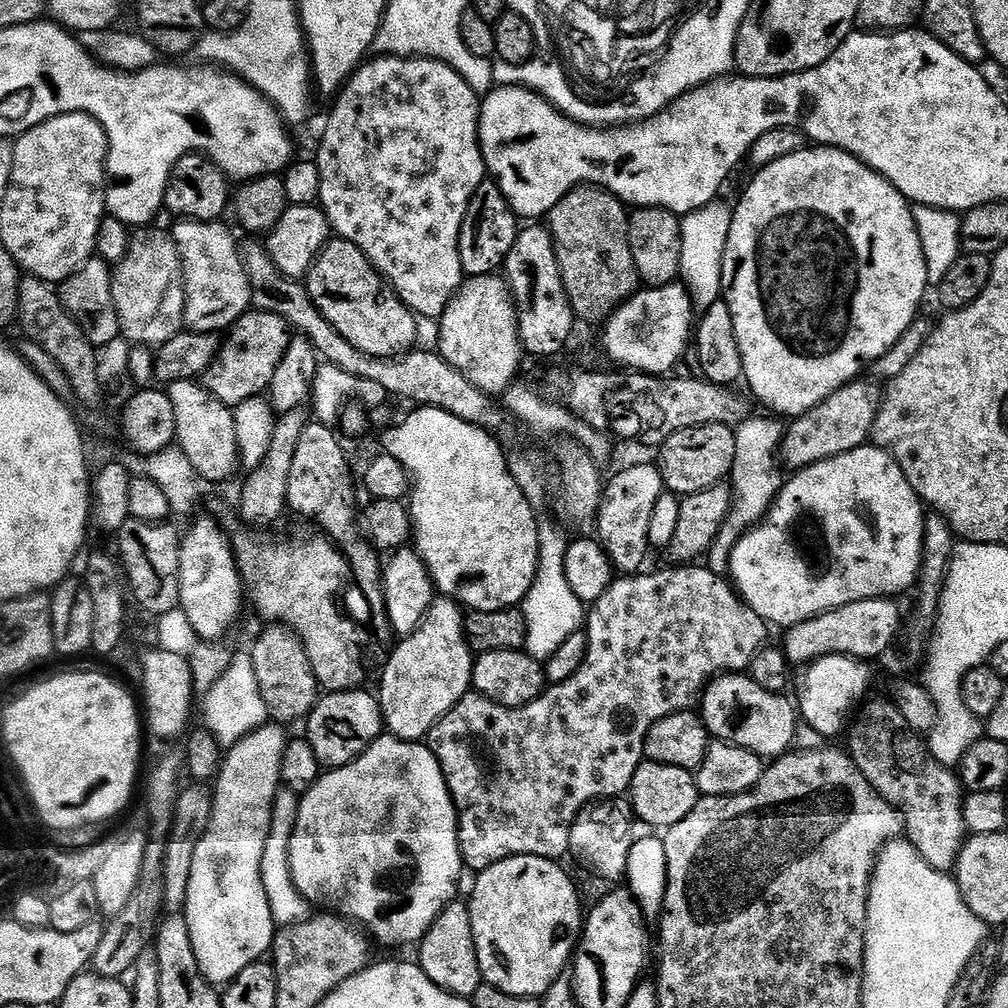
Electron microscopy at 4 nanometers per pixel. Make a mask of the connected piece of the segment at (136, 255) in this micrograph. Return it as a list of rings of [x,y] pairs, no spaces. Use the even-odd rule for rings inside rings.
[[[144,226],[128,241],[128,254],[112,268],[114,310],[118,310],[120,335],[136,346],[159,346],[170,342],[185,327],[184,323],[184,271],[180,269],[180,255],[171,235],[159,232],[156,226]]]

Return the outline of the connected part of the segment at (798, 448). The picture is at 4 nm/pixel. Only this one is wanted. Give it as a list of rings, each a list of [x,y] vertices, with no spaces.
[[[857,378],[851,384],[844,385],[805,416],[797,416],[789,423],[792,425],[783,433],[782,448],[784,444],[784,460],[792,470],[808,468],[869,443],[876,416],[880,413],[882,388],[879,383],[864,379]]]

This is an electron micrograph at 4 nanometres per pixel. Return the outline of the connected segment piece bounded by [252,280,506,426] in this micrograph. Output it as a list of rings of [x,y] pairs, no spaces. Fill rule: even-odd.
[[[299,280],[289,282],[288,292],[280,292],[280,288],[276,288],[276,292],[260,292],[260,288],[256,288],[252,304],[261,312],[273,312],[281,316],[299,335],[307,338],[316,347],[317,353],[327,363],[340,368],[346,374],[356,376],[359,380],[378,382],[378,385],[384,387],[393,397],[396,395],[404,400],[413,400],[413,405],[416,406],[441,408],[466,422],[481,426],[500,424],[504,416],[506,417],[505,409],[501,405],[500,409],[493,397],[478,390],[478,386],[474,386],[461,372],[454,370],[450,362],[441,358],[439,351],[409,350],[395,358],[362,354],[362,350],[350,346],[350,342],[346,342],[346,338],[342,338],[342,334],[338,334],[338,330],[330,326],[328,319],[313,306],[307,287]]]

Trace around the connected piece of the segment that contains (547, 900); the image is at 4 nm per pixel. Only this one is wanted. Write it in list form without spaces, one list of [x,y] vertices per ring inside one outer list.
[[[511,856],[491,864],[475,877],[472,900],[467,901],[467,906],[484,983],[515,996],[542,998],[556,979],[565,975],[580,936],[580,896],[562,865],[541,856]]]

